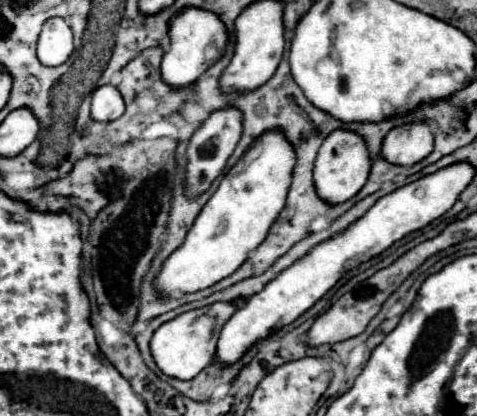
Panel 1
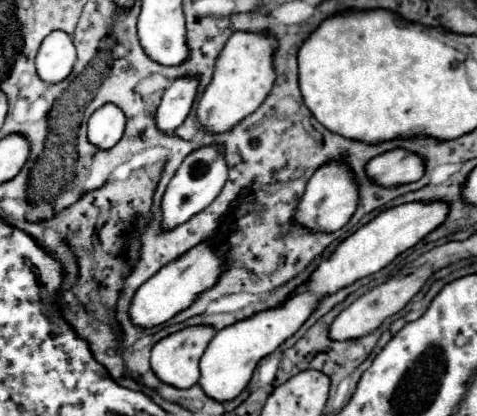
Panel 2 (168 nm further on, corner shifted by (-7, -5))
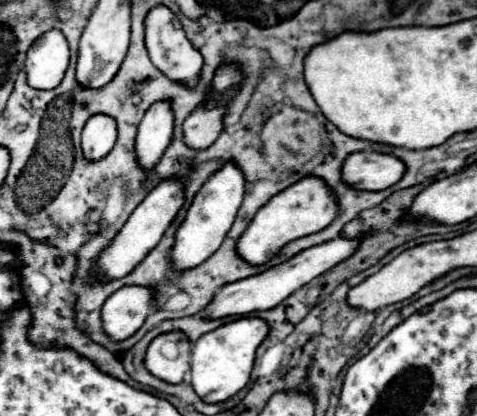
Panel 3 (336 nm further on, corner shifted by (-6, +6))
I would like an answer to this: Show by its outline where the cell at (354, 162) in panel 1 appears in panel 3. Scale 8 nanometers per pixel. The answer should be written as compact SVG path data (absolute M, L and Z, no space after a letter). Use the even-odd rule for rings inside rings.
M304 176L290 188L276 194L266 206L258 210L242 238L238 240L238 254L250 264L264 264L268 262L284 244L324 230L340 212L336 198L328 192L328 184L320 180L320 176Z

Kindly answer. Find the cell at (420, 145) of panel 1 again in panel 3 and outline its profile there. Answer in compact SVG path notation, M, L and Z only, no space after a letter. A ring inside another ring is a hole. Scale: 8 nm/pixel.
M354 152L346 158L342 168L342 178L346 184L358 190L384 190L396 184L406 172L406 164L396 156L384 156L380 152Z

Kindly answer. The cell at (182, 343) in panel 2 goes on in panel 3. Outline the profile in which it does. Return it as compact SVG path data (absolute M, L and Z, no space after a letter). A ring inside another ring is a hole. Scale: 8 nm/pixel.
M172 330L156 336L146 352L146 368L160 380L178 384L190 370L192 344L180 330Z

